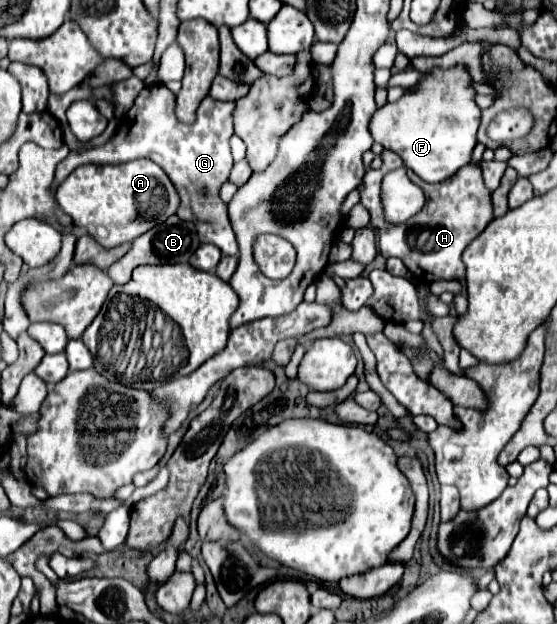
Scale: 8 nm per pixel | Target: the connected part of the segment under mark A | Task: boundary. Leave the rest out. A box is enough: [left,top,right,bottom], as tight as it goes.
[55,159,179,249]

